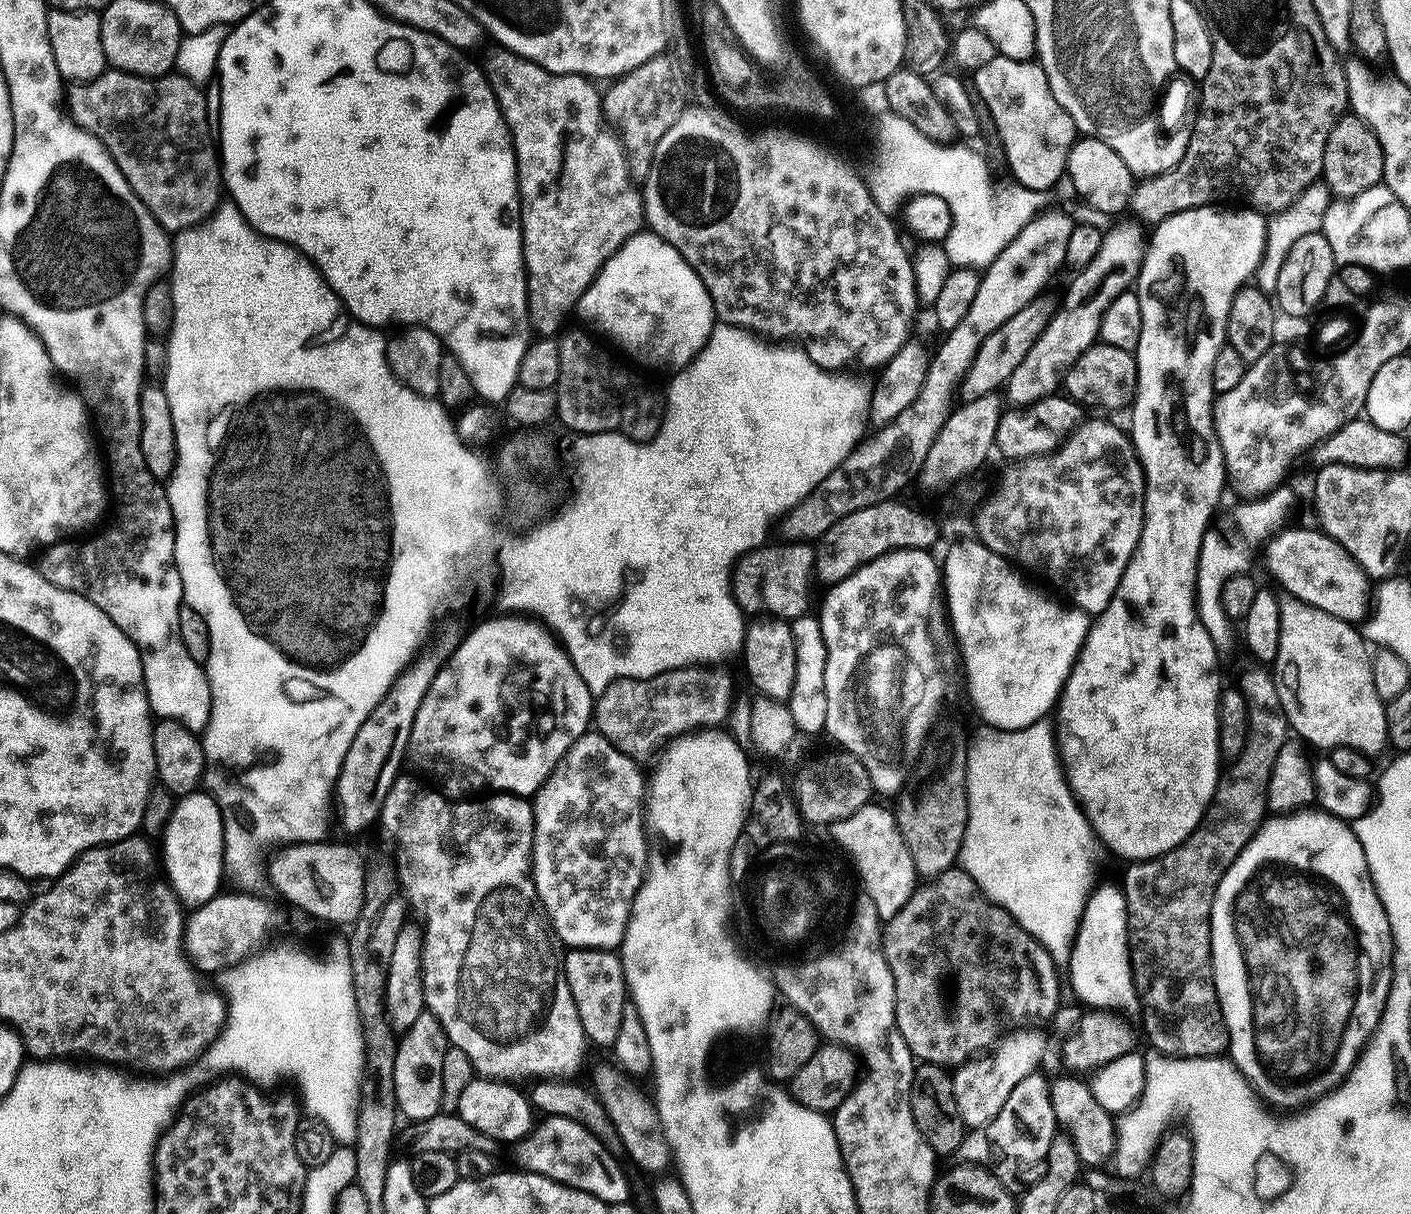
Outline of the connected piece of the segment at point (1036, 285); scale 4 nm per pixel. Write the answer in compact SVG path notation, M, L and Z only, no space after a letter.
M1043 212L1034 215L1021 232L996 255L996 261L988 265L978 286L978 294L974 294L974 302L970 310L966 310L966 318L962 318L962 322L958 322L958 326L954 326L954 330L943 337L944 341L935 353L939 360L964 360L964 356L968 356L968 361L973 363L984 339L1010 318L1014 318L1018 310L1037 299L1043 293L1040 291L1044 283L1062 268L1073 217L1068 217L1064 212Z

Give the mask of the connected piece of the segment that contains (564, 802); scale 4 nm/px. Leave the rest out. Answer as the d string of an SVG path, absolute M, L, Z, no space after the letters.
M589 730L579 736L566 750L566 754L556 764L544 785L534 797L534 811L536 813L536 829L532 835L532 855L530 857L530 875L536 886L536 899L542 909L555 939L560 940L569 949L573 948L602 948L605 950L619 949L624 938L624 928L628 925L630 905L640 881L644 878L644 870L648 862L648 846L646 839L646 776L640 773L641 765L622 754L608 741L605 736L595 730Z

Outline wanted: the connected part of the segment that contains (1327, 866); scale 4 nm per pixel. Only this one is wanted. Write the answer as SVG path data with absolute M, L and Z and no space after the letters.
M1312 810L1269 815L1250 838L1242 854L1238 854L1226 874L1222 874L1222 882L1218 882L1212 903L1212 977L1224 1024L1228 1027L1228 1052L1236 1069L1261 1093L1272 1092L1275 1088L1292 1088L1299 1080L1310 1079L1323 1056L1326 1067L1336 1068L1337 1077L1347 1076L1378 1026L1392 981L1392 932L1386 910L1372 885L1362 846L1345 821L1323 810L1308 811Z

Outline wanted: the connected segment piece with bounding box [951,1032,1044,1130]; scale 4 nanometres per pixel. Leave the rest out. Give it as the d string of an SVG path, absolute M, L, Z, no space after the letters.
M1012 1032L1009 1036L1003 1036L999 1037L998 1043L991 1049L992 1061L969 1058L951 1073L958 1114L969 1129L980 1130L989 1124L998 1114L998 1110L1002 1110L1002 1102L1010 1098L1010 1090L1014 1090L1014 1086L1018 1086L1022 1078L1041 1067L1040 1059L1044 1056L1042 1033Z

